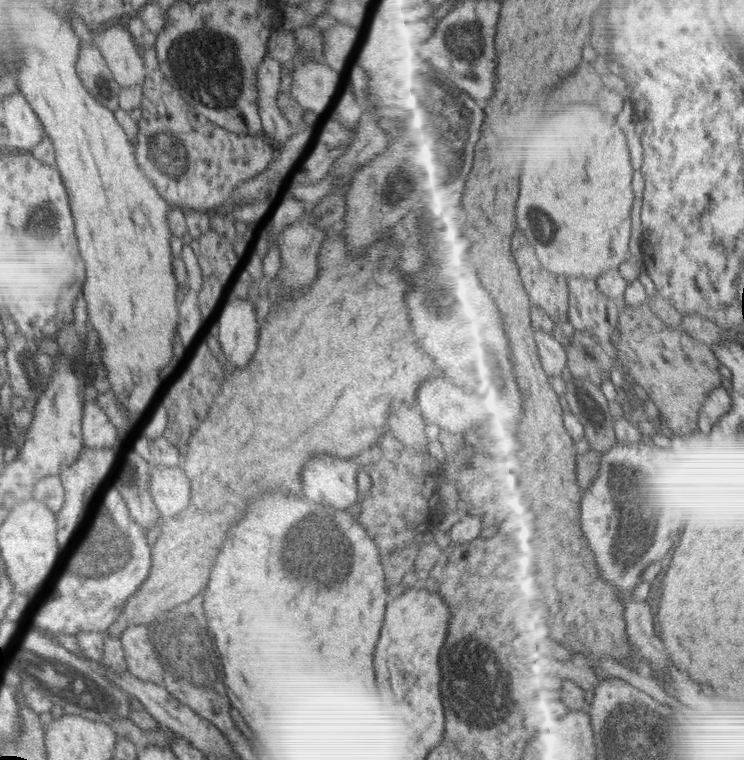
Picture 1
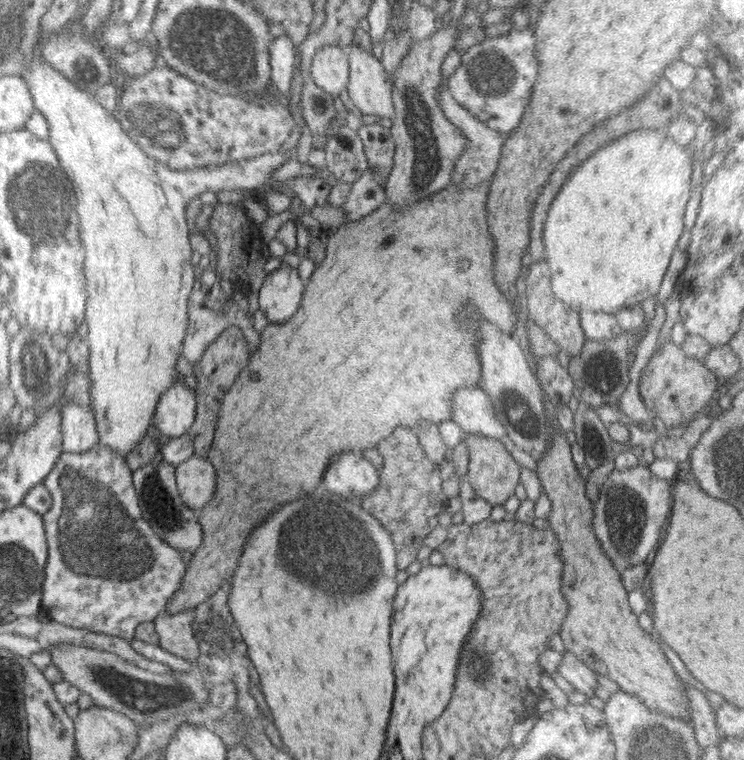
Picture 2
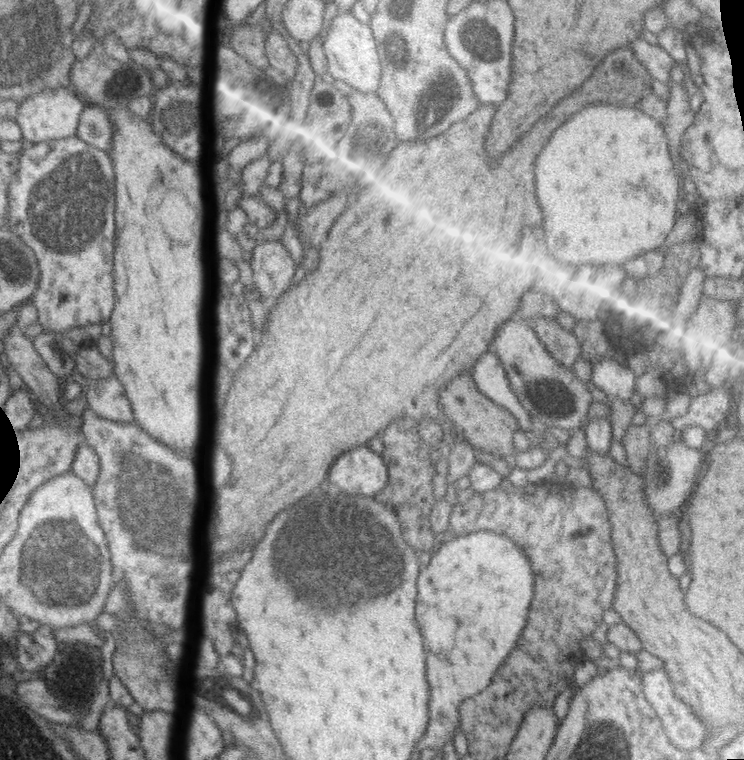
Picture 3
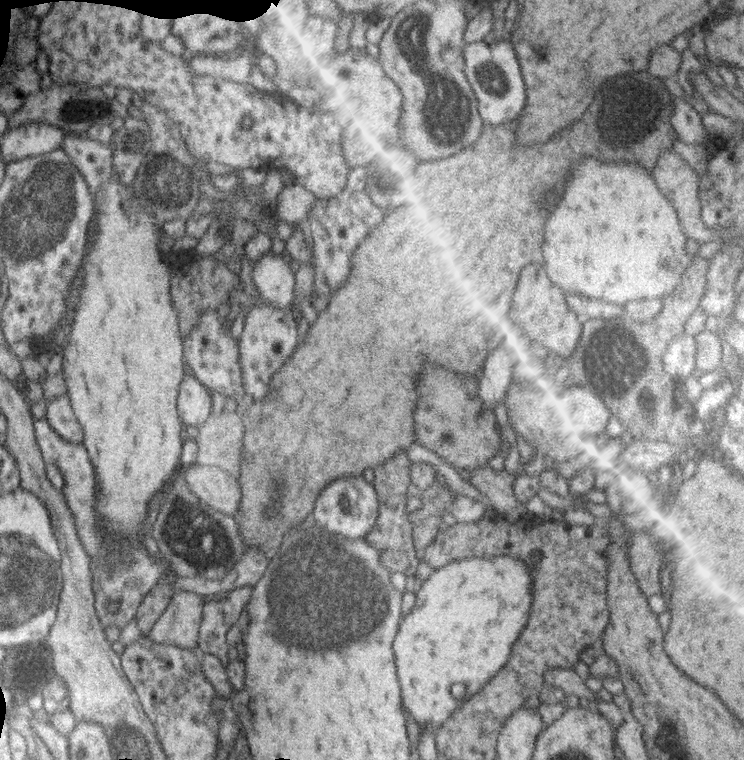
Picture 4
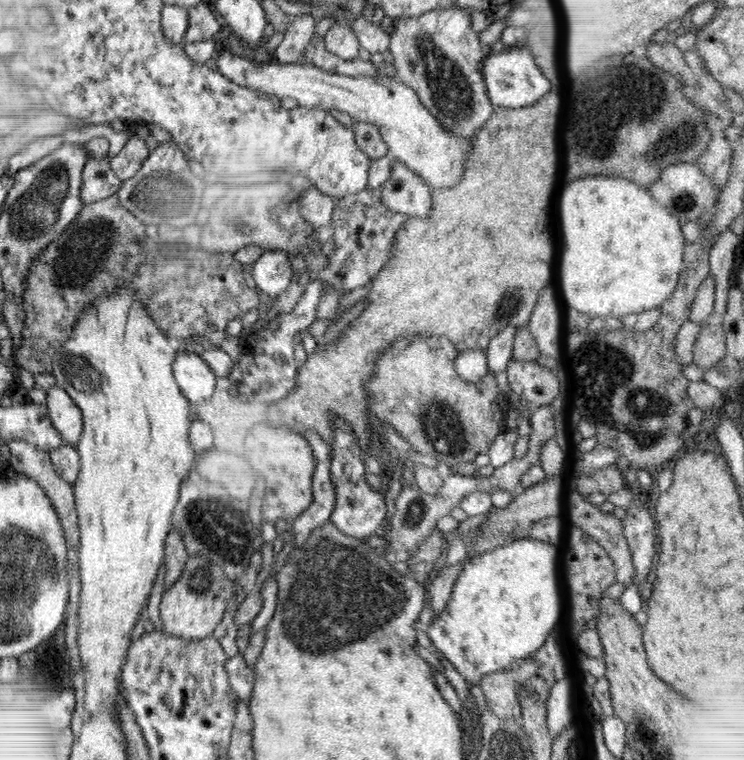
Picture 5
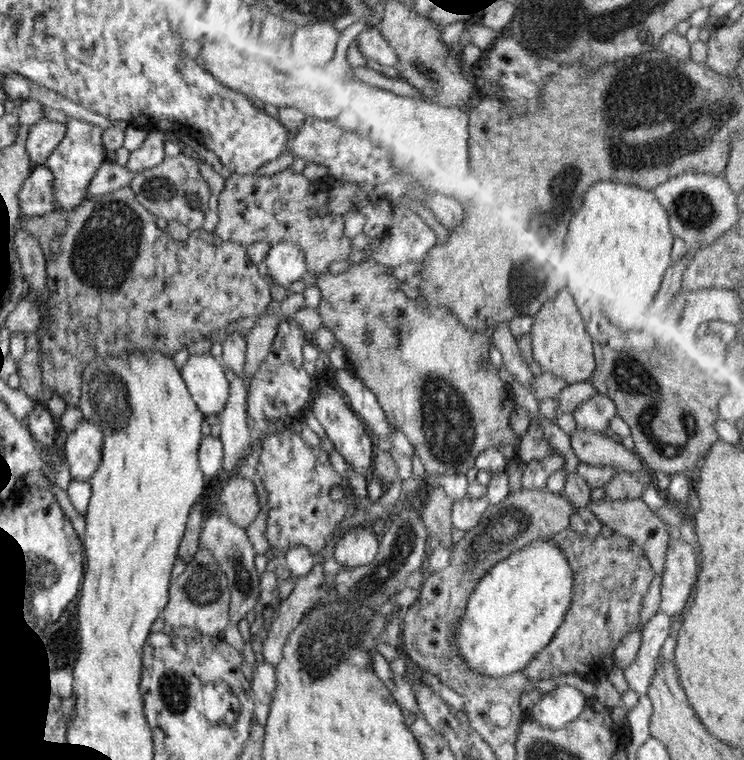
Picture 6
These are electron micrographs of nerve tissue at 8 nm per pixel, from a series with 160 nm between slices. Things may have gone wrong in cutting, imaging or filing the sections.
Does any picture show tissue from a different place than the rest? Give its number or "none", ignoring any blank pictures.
none

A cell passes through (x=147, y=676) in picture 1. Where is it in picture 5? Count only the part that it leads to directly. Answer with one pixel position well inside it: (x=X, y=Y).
(x=195, y=605)

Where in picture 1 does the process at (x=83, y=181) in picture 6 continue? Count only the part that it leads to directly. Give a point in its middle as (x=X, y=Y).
(x=29, y=231)

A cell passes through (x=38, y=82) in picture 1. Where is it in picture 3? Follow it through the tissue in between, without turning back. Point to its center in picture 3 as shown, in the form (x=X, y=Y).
(x=173, y=337)

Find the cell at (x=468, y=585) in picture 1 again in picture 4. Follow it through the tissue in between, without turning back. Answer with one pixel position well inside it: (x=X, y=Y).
(x=568, y=564)

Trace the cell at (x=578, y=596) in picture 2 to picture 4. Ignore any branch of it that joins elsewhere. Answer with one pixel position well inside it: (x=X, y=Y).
(x=697, y=744)

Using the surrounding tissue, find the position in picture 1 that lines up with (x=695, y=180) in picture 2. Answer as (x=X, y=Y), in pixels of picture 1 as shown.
(x=641, y=157)

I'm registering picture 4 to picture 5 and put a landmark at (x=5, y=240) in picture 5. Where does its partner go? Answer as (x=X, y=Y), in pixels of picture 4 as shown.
(x=14, y=241)

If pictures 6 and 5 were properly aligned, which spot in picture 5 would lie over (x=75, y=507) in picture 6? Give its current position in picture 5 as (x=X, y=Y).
(x=67, y=479)

